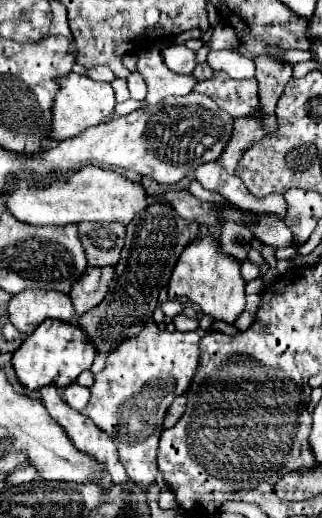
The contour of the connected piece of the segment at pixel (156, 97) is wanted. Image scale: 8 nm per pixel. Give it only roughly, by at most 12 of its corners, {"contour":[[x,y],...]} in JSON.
{"contour":[[158,48],[140,52],[136,72],[148,86],[148,104],[186,96],[190,74],[168,70]]}

